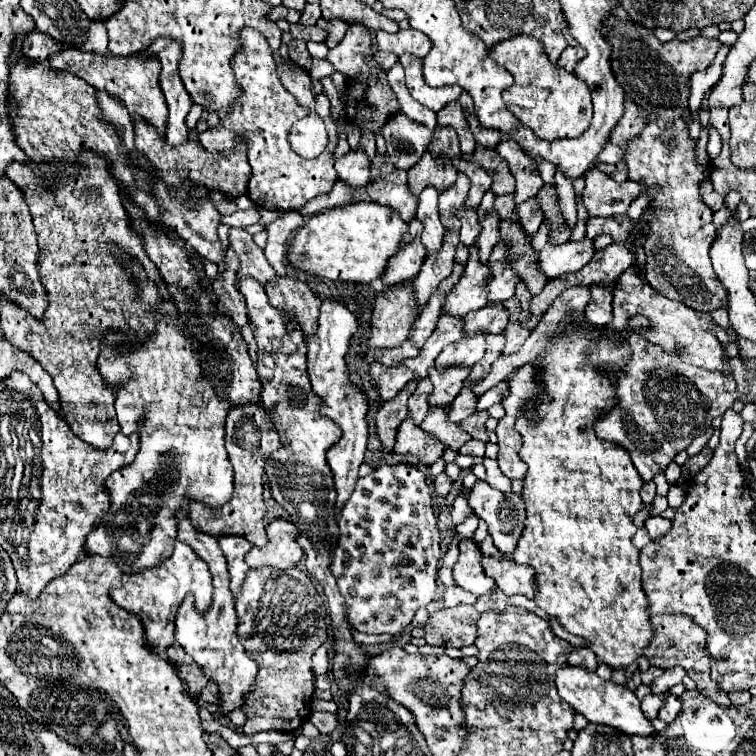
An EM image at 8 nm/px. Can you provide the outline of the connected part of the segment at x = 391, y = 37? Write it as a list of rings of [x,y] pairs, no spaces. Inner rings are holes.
[[[413,28],[399,30],[395,34],[379,30],[375,40],[377,40],[379,50],[387,50],[387,52],[393,52],[397,56],[413,54],[415,58],[425,58],[431,50],[431,40],[423,32],[413,30]]]

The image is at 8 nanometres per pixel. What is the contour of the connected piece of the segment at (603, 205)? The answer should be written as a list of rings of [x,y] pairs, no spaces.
[[[589,170],[585,174],[585,190],[583,190],[583,206],[589,216],[625,216],[631,200],[645,190],[639,182],[623,182],[617,184],[611,176],[601,170]]]

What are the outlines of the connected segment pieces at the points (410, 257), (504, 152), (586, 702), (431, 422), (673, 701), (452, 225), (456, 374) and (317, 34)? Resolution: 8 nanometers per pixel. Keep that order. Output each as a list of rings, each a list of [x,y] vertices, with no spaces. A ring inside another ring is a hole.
[[[419,220],[409,222],[409,234],[411,234],[411,242],[389,258],[389,264],[385,272],[381,274],[381,282],[385,284],[383,288],[393,288],[397,284],[409,284],[417,276],[425,260],[425,248],[421,248],[421,240],[419,240],[421,236]]]
[[[503,140],[497,144],[497,154],[509,162],[509,170],[515,178],[515,194],[513,200],[515,204],[521,204],[537,194],[537,190],[543,186],[543,180],[537,170],[537,162],[529,160],[513,140]]]
[[[565,664],[557,670],[555,684],[557,684],[559,696],[565,702],[569,702],[577,712],[585,714],[585,718],[593,724],[609,724],[629,736],[633,736],[633,734],[649,736],[653,732],[651,722],[641,712],[641,704],[639,704],[637,696],[627,686],[619,686],[611,680],[601,680],[595,672],[591,672],[583,666],[571,666],[571,664]]]
[[[431,408],[429,414],[425,416],[425,420],[421,422],[421,430],[431,434],[435,440],[439,440],[445,448],[451,450],[459,450],[467,440],[471,440],[471,436],[467,432],[463,432],[457,424],[449,422],[445,408]]]
[[[669,696],[667,702],[663,704],[663,708],[659,710],[659,720],[671,724],[671,722],[677,718],[679,710],[681,710],[681,700],[679,700],[677,696]]]
[[[459,174],[453,188],[449,188],[449,192],[439,194],[439,214],[441,214],[441,222],[443,222],[445,230],[459,232],[457,210],[463,206],[467,192],[469,192],[469,178]]]
[[[453,368],[453,372],[433,372],[429,370],[429,380],[433,382],[433,392],[429,394],[431,406],[449,406],[451,400],[461,390],[461,384],[469,376],[465,368]]]
[[[291,24],[291,36],[293,38],[301,38],[305,42],[313,40],[313,42],[325,42],[327,40],[327,32],[319,26],[301,26],[301,24]]]

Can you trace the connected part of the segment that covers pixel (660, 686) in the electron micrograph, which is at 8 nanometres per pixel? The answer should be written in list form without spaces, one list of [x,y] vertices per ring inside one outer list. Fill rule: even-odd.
[[[681,666],[667,668],[659,678],[655,678],[655,680],[653,680],[653,684],[651,684],[651,692],[653,692],[653,694],[669,692],[675,684],[681,684],[683,676],[685,676],[685,668],[681,668]]]

